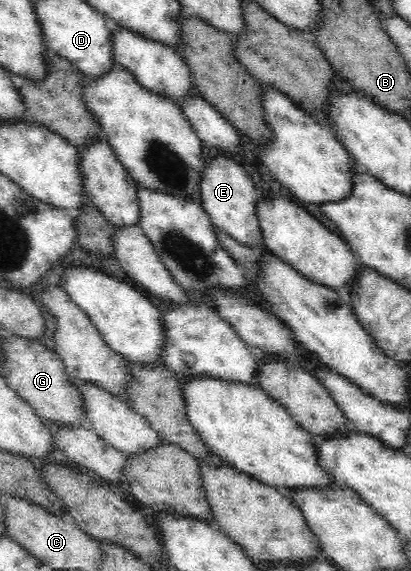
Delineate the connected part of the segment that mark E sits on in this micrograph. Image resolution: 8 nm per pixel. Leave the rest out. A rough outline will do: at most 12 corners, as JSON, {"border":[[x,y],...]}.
{"border":[[204,164],[199,203],[215,228],[265,249],[257,191],[241,165]]}

